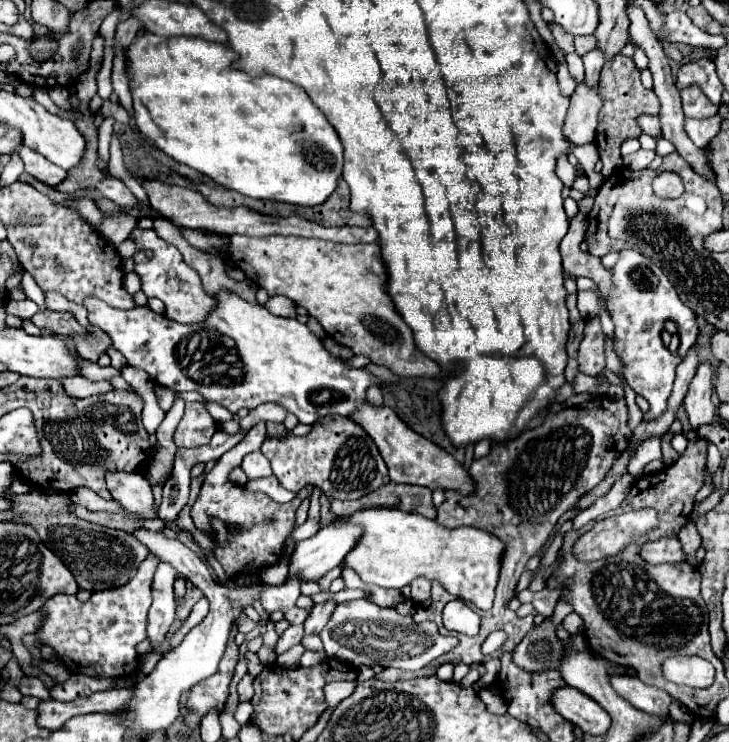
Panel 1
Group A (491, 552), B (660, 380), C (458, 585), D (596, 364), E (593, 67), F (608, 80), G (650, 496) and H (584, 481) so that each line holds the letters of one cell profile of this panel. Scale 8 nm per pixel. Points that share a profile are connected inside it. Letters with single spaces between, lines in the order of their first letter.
A C
B
D
E
F
G
H

